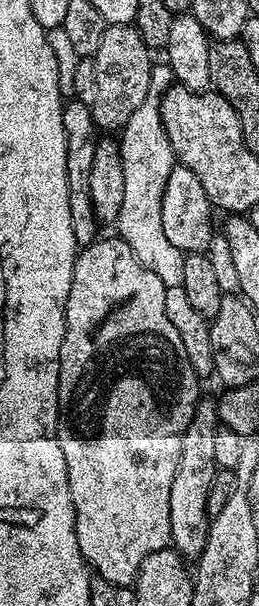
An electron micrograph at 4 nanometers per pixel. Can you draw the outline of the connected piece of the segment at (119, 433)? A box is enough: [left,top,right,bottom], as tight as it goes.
[57,235,199,587]

